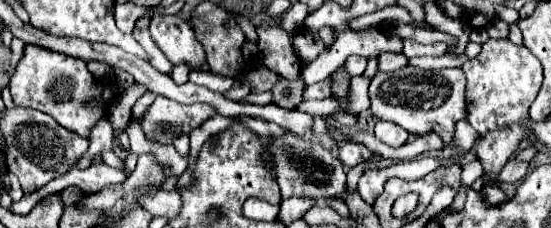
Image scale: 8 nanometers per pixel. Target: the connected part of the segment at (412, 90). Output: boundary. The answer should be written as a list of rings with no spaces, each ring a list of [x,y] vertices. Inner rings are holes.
[[[404,67],[392,73],[376,73],[370,83],[372,113],[378,119],[388,119],[404,127],[410,135],[426,135],[434,131],[446,147],[454,147],[454,127],[466,117],[466,81],[462,69],[418,69]]]

